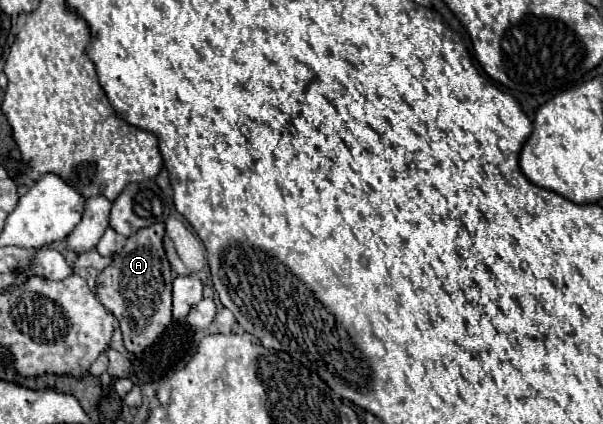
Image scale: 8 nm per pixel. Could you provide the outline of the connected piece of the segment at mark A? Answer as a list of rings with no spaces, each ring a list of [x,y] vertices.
[[[155,223],[133,233],[113,263],[97,277],[97,297],[119,321],[123,341],[129,353],[141,353],[171,323],[171,267],[163,249],[165,225]]]

